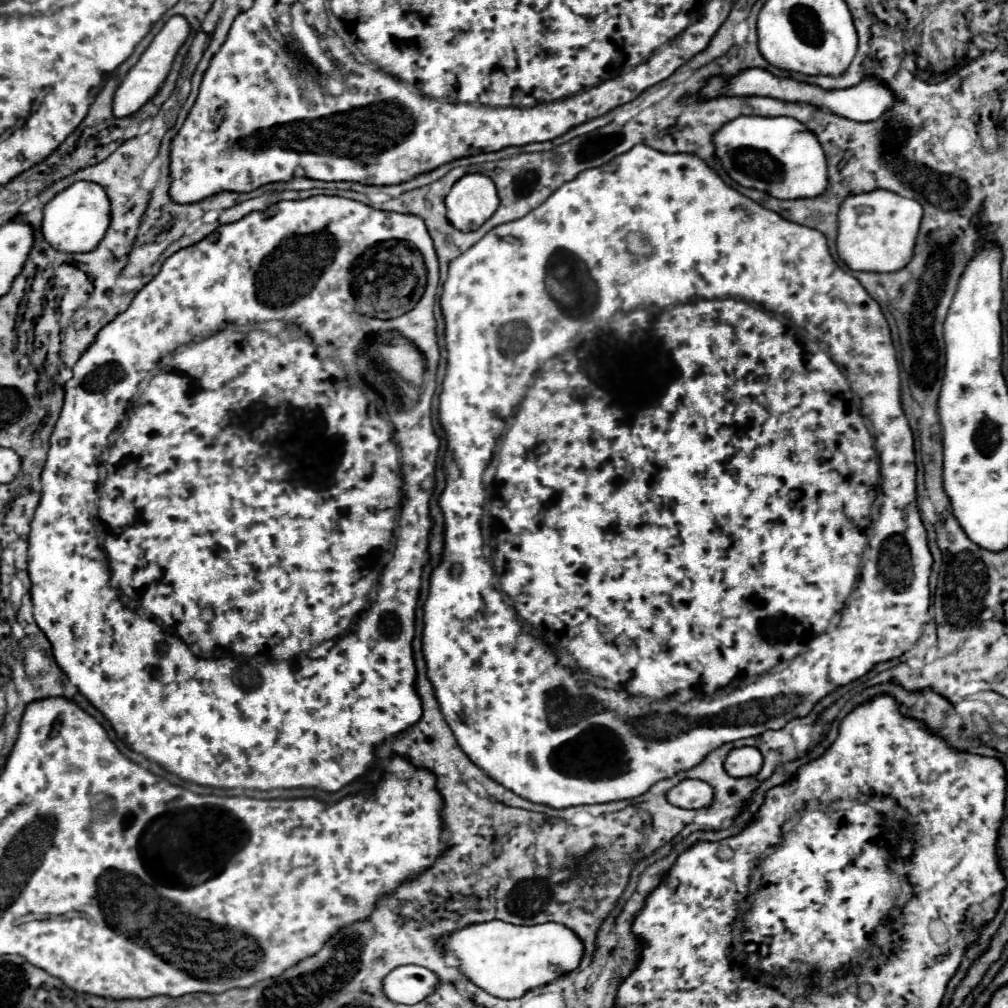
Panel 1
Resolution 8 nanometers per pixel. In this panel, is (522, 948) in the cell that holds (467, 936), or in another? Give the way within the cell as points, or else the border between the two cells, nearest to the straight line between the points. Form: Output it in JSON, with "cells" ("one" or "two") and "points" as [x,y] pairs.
{"cells":"one","points":[[514,945]]}

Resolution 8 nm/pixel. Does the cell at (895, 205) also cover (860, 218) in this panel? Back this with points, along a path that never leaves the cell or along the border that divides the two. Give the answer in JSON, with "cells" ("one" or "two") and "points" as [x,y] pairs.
{"cells":"one","points":[[863,219]]}

